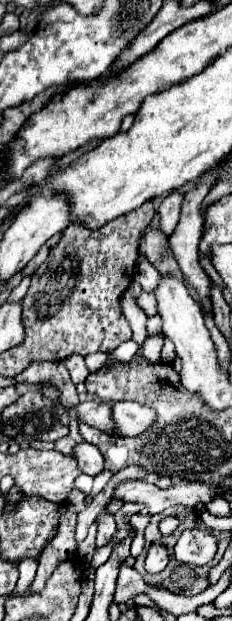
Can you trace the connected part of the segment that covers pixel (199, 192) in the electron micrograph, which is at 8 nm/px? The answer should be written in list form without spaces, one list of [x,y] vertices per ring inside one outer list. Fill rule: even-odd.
[[[214,170],[206,172],[206,174],[202,176],[202,180],[196,184],[196,188],[192,188],[192,190],[186,194],[186,198],[184,198],[184,202],[182,202],[180,222],[178,222],[178,226],[174,228],[172,236],[170,236],[170,246],[172,246],[172,252],[174,252],[176,260],[178,260],[178,266],[180,266],[182,274],[184,274],[184,278],[186,278],[186,280],[194,286],[194,290],[198,292],[200,304],[202,304],[202,308],[204,308],[208,314],[212,314],[212,304],[210,304],[212,280],[210,280],[210,276],[204,272],[204,268],[202,268],[200,262],[198,262],[198,256],[200,256],[198,244],[200,244],[200,236],[202,236],[202,226],[204,226],[204,218],[202,218],[200,206],[202,206],[202,200],[206,198],[206,194],[210,192],[212,184],[214,184]]]

